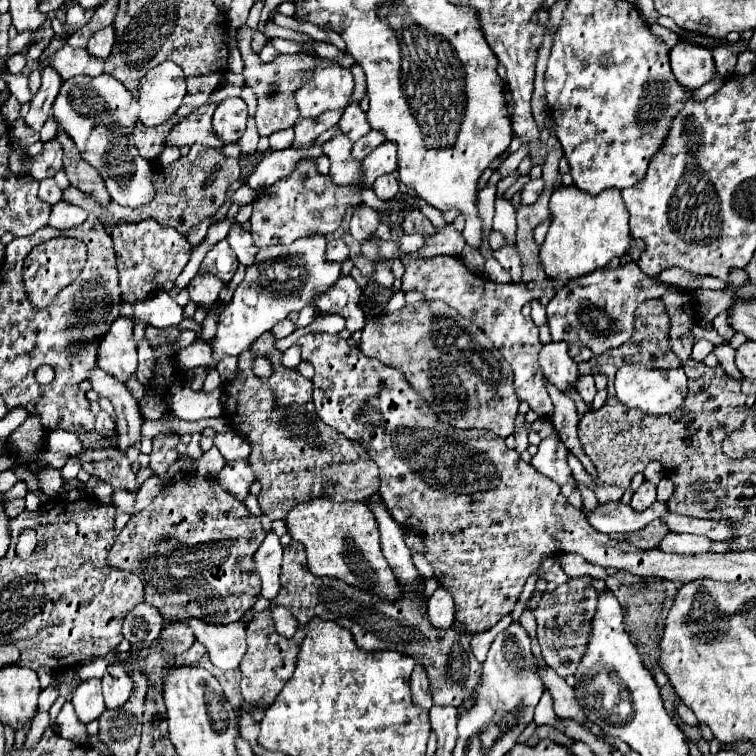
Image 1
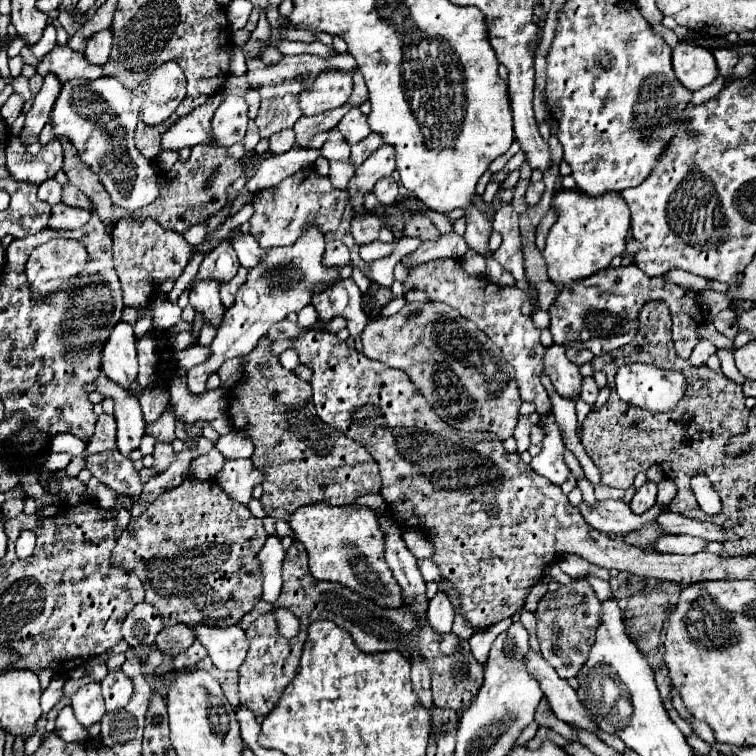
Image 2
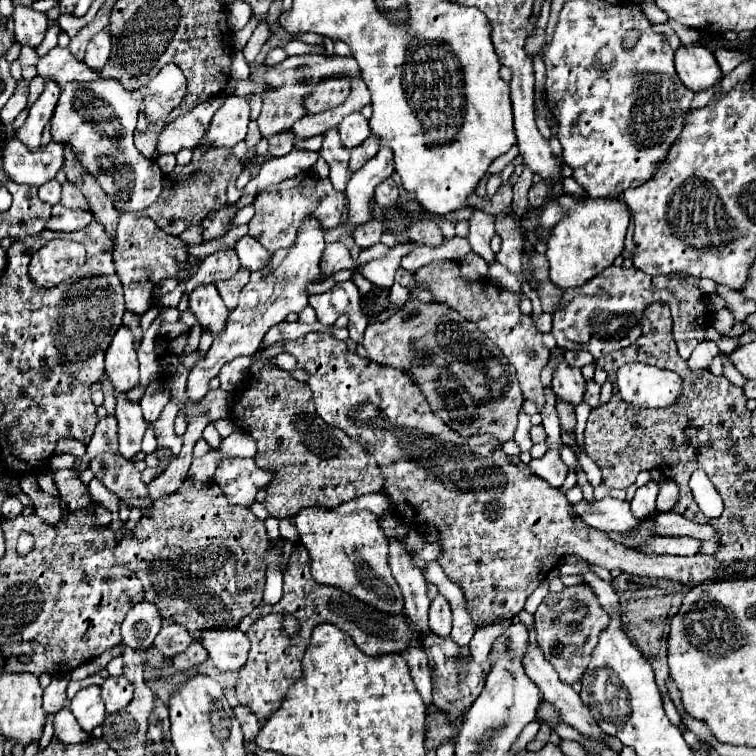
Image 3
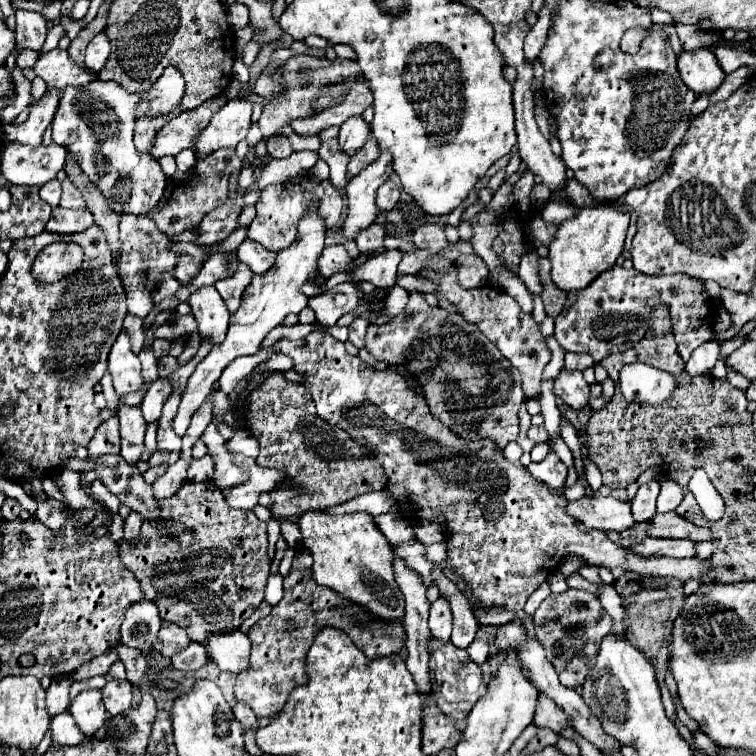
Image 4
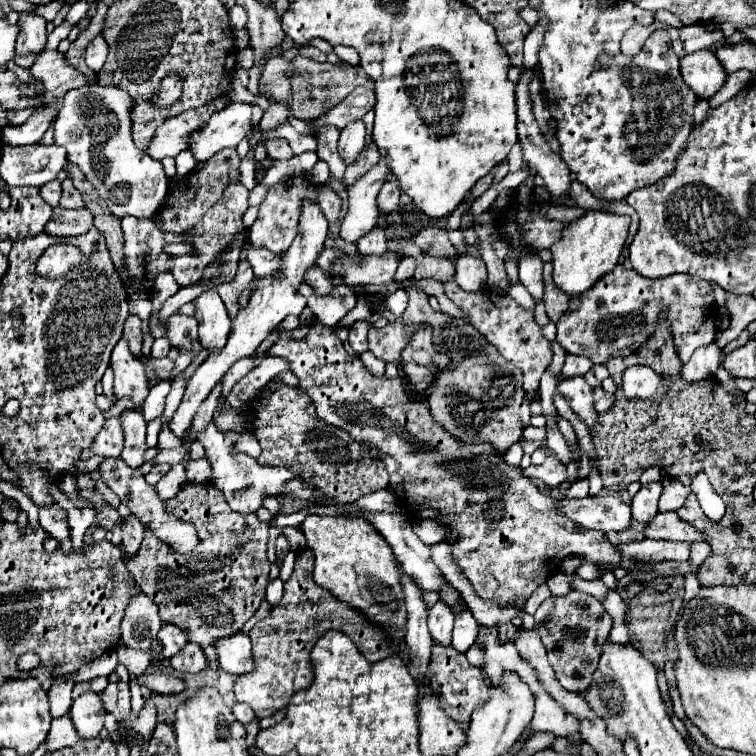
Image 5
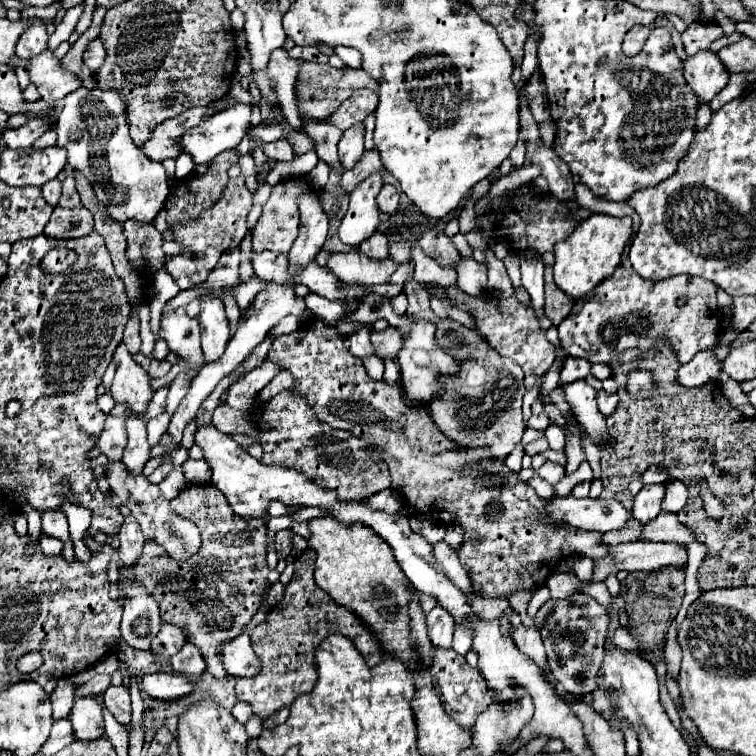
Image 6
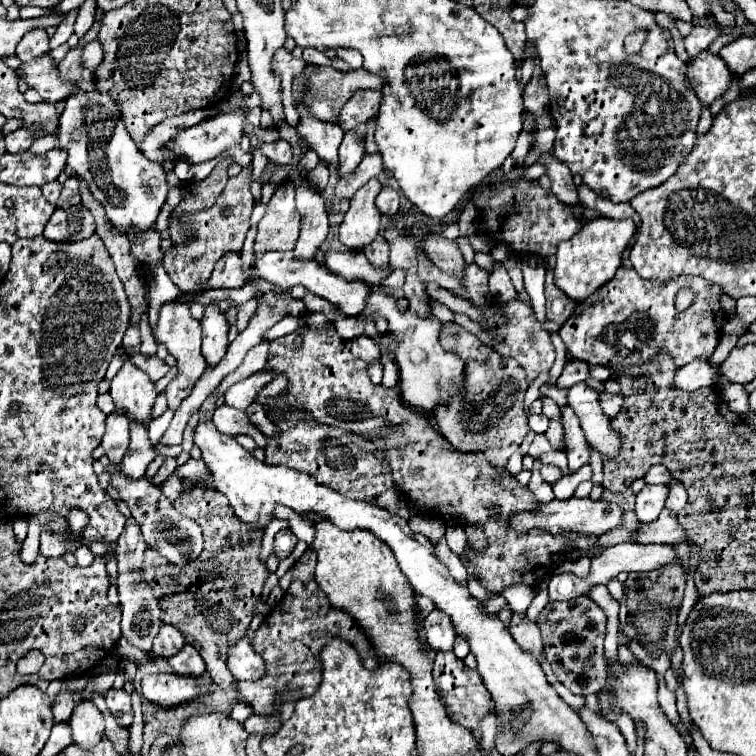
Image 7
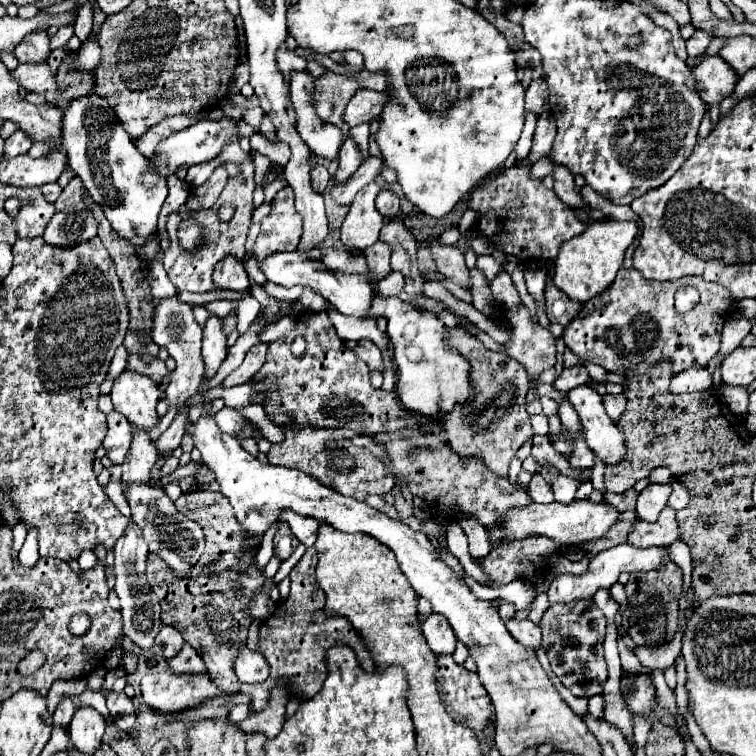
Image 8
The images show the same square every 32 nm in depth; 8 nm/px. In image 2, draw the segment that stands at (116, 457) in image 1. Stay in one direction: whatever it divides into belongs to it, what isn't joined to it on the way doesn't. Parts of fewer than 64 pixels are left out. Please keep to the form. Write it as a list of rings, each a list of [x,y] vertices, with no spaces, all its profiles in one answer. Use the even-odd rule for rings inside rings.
[[[100,452],[86,460],[86,468],[102,484],[112,488],[118,496],[128,496],[132,502],[138,502],[142,494],[142,482],[134,470],[132,460],[120,456],[120,452]]]

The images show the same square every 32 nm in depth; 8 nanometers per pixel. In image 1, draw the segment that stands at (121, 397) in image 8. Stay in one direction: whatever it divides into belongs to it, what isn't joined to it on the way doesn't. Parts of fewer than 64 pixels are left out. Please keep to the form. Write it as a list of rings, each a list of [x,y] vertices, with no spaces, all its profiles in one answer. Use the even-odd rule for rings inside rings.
[[[120,316],[120,320],[112,324],[108,336],[104,336],[104,340],[98,344],[98,366],[124,384],[136,374],[138,366],[132,328],[132,320]]]

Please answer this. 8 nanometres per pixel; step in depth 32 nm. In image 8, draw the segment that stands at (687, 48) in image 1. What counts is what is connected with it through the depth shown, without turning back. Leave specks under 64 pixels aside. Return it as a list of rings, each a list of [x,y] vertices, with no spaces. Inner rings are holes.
[[[706,56],[692,72],[696,76],[700,98],[708,106],[720,104],[728,98],[740,80],[740,76],[724,60],[720,60],[720,56]]]

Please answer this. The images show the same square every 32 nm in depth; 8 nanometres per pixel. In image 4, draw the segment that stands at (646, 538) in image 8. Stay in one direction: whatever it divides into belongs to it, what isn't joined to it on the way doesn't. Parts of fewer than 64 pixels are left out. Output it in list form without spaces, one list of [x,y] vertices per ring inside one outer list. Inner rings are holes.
[[[676,512],[656,514],[646,534],[650,538],[674,538],[674,540],[688,538],[694,542],[708,540],[708,528],[696,528],[694,524],[688,524],[688,520],[680,518]]]

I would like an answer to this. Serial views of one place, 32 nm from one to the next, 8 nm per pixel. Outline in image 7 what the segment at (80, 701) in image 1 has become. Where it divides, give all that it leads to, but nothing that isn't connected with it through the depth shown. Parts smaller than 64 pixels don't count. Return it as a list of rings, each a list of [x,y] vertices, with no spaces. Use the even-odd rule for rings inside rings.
[[[78,702],[70,718],[72,740],[84,750],[94,748],[104,736],[104,718],[92,702]]]

